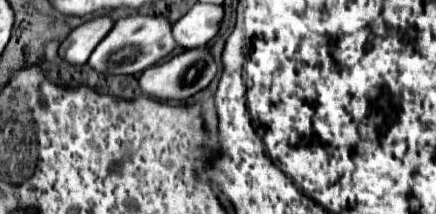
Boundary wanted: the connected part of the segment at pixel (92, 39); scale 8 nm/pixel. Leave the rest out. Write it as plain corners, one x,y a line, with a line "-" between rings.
104,16
104,18
94,18
82,24
80,28
72,30
60,46
60,56
72,66
86,64
88,56
98,46
98,42
108,34
112,24
114,24
112,18

